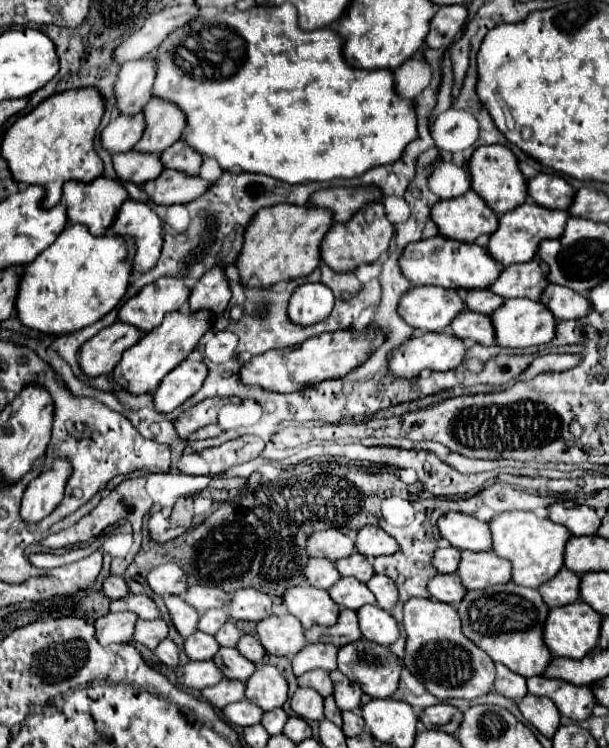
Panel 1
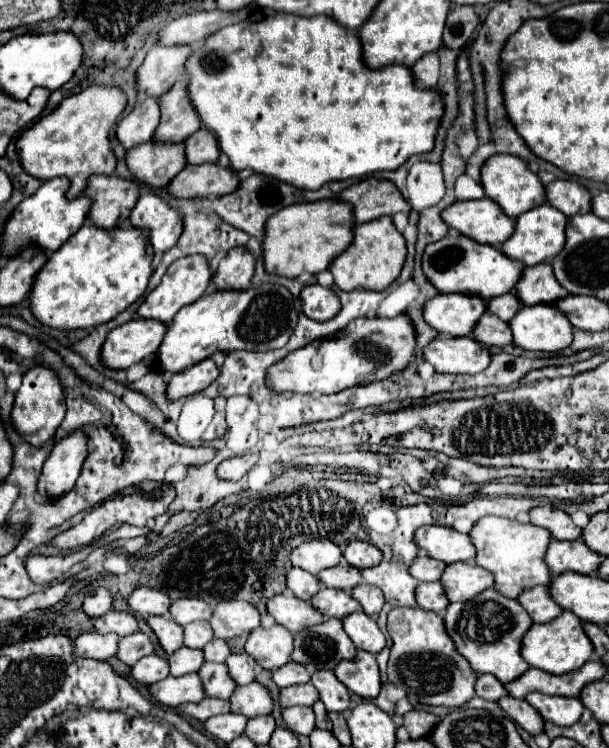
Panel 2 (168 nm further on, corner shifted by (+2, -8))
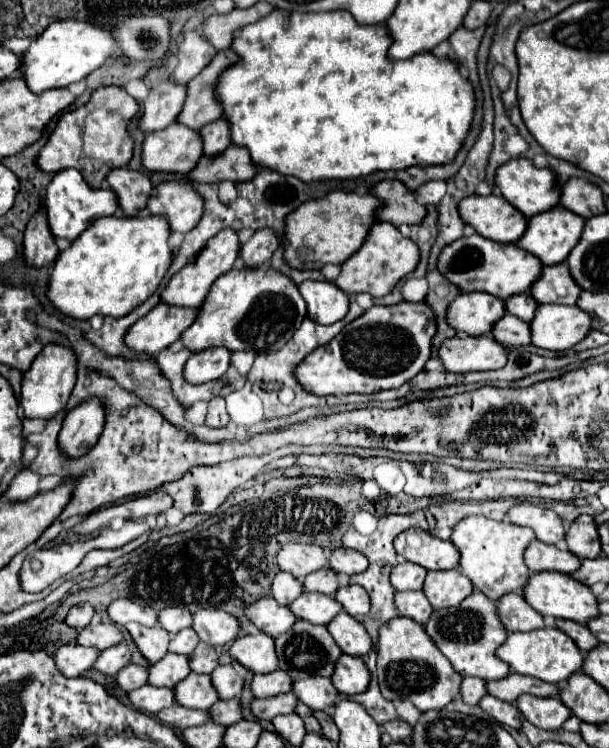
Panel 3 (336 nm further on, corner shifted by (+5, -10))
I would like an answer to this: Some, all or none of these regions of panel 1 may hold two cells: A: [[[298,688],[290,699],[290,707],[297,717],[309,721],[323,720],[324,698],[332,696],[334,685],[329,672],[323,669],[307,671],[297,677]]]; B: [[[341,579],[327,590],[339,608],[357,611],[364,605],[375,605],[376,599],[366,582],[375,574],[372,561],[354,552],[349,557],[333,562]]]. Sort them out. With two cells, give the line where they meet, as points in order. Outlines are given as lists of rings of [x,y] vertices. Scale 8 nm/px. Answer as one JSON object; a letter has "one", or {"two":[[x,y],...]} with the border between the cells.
{"A":{"two":[[298,688],[300,686],[313,688],[323,698]]},"B":{"two":[[341,577],[353,576],[365,583]]}}

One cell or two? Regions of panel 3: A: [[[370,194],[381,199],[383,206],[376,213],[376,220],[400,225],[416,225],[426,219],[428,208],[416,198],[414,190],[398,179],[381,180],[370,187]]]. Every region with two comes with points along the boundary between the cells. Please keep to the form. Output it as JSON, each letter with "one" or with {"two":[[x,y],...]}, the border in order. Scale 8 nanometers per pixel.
{"A":"one"}

